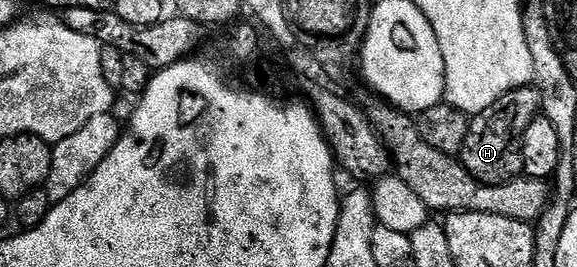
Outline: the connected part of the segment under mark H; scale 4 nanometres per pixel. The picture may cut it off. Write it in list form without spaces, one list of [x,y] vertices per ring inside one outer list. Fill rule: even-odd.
[[[528,85],[505,93],[489,109],[485,109],[480,115],[474,116],[471,119],[471,128],[461,152],[461,161],[465,165],[465,169],[469,169],[469,173],[473,173],[473,177],[477,177],[477,181],[485,185],[505,185],[509,181],[520,178],[523,175],[525,131],[529,129],[529,125],[533,125],[535,119],[540,118],[542,110],[543,98],[538,86]]]

